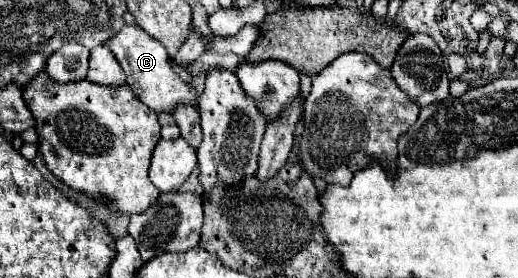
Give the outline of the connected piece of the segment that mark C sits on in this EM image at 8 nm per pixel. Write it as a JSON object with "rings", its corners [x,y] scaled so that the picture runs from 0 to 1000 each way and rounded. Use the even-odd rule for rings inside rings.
{"rings":[[[237,90],[234,112],[226,126],[218,126],[218,140],[210,140],[207,169],[218,183],[230,234],[241,248],[245,306],[284,385],[292,385],[295,399],[330,406],[330,392],[342,371],[373,378],[376,320],[346,284],[346,270],[330,241],[330,219],[326,219],[319,169],[311,169],[311,155],[303,140],[295,140],[288,119],[280,119],[272,97]]]}

